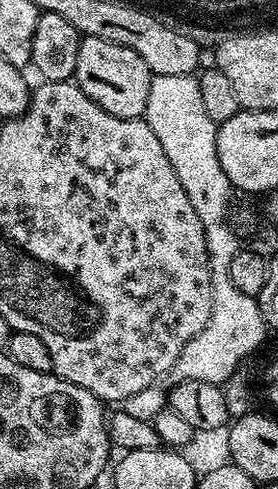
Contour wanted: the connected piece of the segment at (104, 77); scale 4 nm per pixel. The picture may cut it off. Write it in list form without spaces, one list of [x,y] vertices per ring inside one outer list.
[[[81,36],[78,50],[78,62],[74,68],[75,83],[95,102],[95,106],[103,106],[107,114],[115,114],[115,118],[131,118],[140,120],[144,117],[147,98],[151,94],[151,82],[154,74],[143,58],[133,49],[107,42],[107,38]]]

